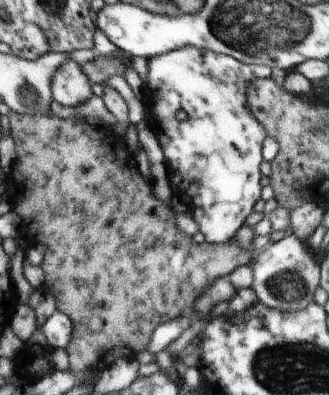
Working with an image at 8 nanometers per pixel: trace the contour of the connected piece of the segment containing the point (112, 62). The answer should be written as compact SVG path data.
M118 48L108 55L97 56L93 62L82 64L82 67L92 82L104 86L113 74L124 77L127 74L127 63L130 63L131 60L133 60L131 54Z

